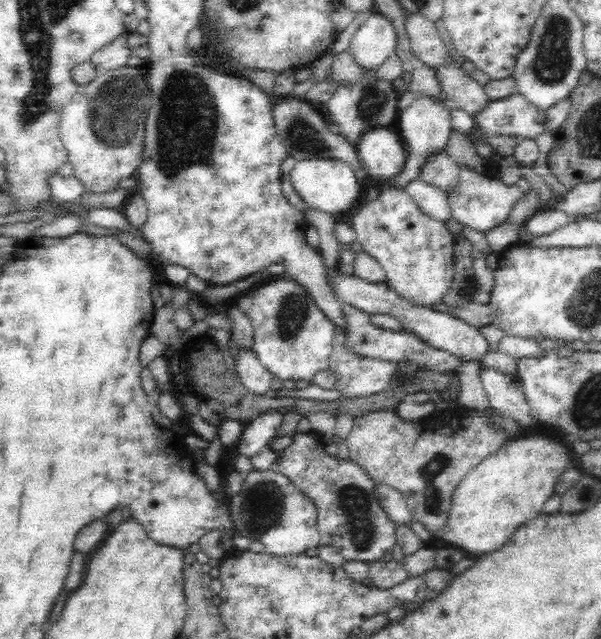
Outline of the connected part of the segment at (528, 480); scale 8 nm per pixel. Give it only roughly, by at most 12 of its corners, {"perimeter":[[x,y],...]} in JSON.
{"perimeter":[[523,434],[457,484],[443,546],[479,556],[541,513],[571,468]]}

